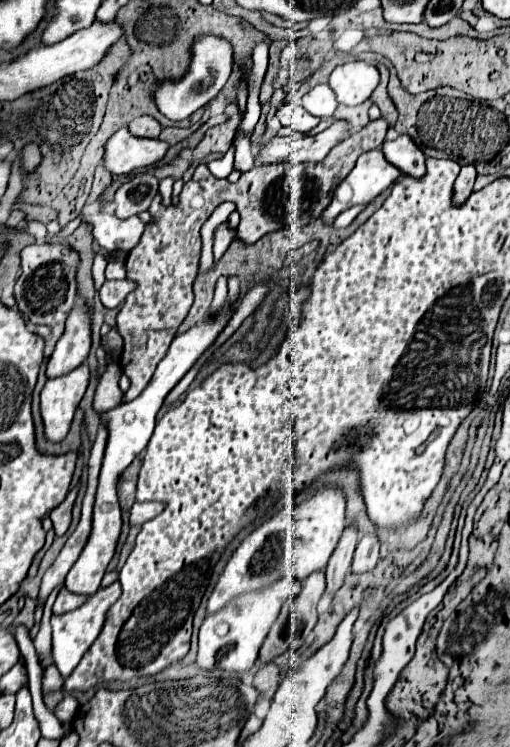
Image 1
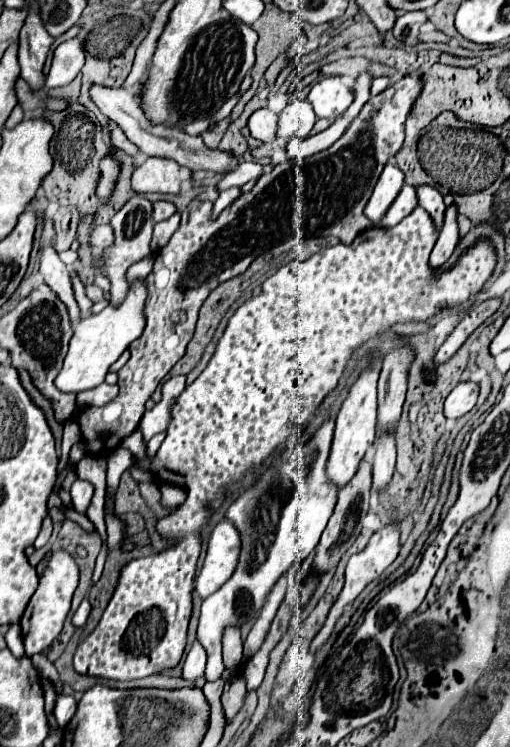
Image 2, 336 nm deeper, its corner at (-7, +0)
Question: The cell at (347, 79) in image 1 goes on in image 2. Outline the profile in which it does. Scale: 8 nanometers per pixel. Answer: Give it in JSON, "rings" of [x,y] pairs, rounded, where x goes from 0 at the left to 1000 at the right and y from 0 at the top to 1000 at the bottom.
{"rings":[[[639,103],[612,114],[604,124],[604,135],[616,143],[620,157],[667,157],[690,141],[690,116],[671,108],[671,103]]]}

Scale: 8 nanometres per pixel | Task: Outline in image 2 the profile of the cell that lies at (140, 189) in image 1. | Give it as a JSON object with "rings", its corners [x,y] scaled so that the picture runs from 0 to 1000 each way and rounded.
{"rings":[[[263,261],[259,266],[247,269],[247,274],[220,290],[216,296],[220,307],[224,307],[224,328],[204,333],[204,341],[208,341],[208,357],[204,357],[204,365],[212,368],[216,379],[220,379],[220,398],[216,398],[216,408],[220,411],[231,411],[235,403],[243,403],[247,392],[251,392],[251,376],[247,376],[247,363],[255,355],[271,352],[278,344],[294,341],[294,317],[298,317],[298,304],[302,304],[302,293],[298,293],[298,272],[278,264],[278,261]]]}

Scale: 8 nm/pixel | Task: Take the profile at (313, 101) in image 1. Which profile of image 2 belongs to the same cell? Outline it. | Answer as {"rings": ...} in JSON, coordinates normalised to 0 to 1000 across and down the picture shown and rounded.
{"rings":[[[600,133],[569,135],[565,143],[549,151],[545,162],[545,183],[604,183],[620,165],[620,151],[612,151],[612,141]]]}

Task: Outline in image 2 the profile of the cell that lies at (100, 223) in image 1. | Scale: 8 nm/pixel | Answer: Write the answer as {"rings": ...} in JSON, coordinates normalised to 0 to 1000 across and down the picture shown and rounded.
{"rings":[[[188,301],[188,307],[176,315],[176,328],[196,336],[196,333],[216,331],[220,320],[224,320],[224,312],[220,312],[216,301]]]}

